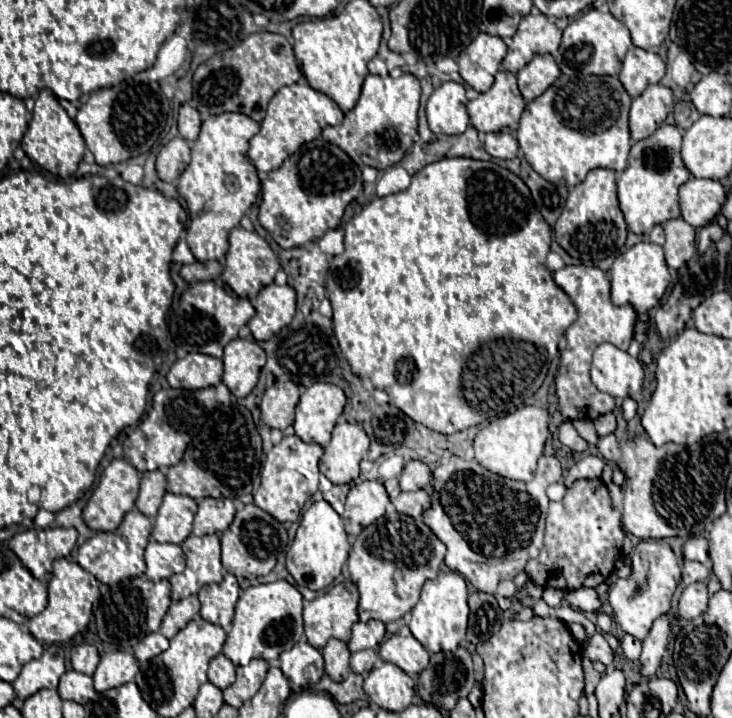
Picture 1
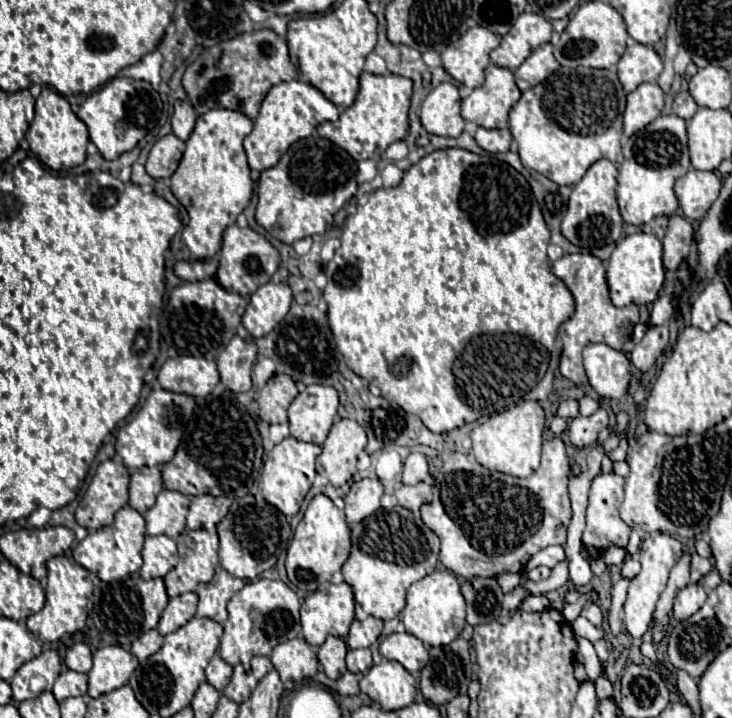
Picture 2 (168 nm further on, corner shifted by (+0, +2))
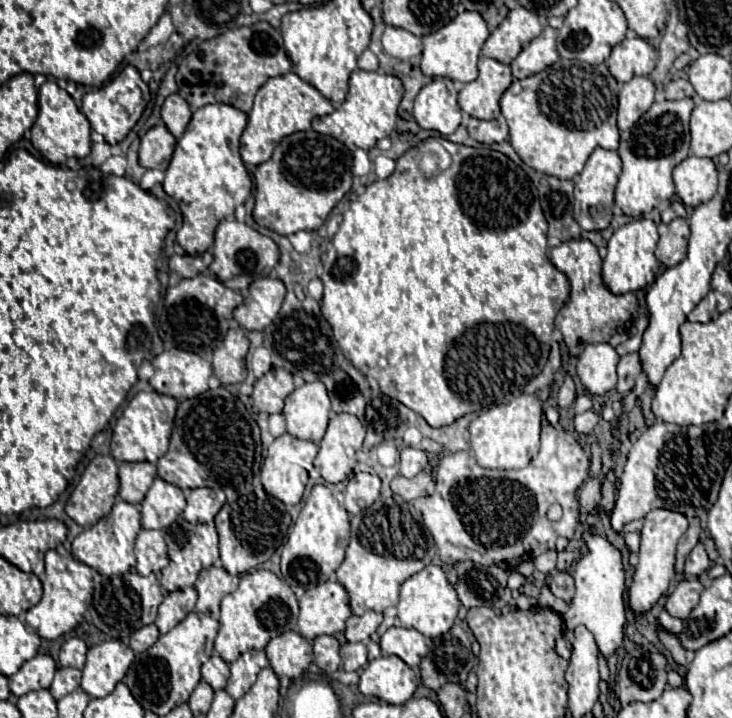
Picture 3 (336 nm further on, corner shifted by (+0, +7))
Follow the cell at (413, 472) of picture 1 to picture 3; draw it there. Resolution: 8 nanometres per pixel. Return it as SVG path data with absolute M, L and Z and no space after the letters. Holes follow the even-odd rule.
M404 447L400 457L402 457L402 461L400 461L400 475L404 475L404 477L414 477L428 465L426 453L422 449Z

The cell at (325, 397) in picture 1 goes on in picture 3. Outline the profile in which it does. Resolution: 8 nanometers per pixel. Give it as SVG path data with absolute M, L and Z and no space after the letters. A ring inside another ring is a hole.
M322 381L304 383L288 399L284 407L288 433L298 439L320 443L330 417L330 399Z

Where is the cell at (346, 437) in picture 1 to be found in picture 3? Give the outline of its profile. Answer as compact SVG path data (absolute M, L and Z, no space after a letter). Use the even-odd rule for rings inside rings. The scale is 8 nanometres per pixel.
M340 413L330 419L328 431L318 445L318 453L310 465L304 465L308 472L319 472L328 483L344 481L354 467L354 451L362 447L366 427L358 417ZM320 450L320 451L319 451ZM318 454L318 455L317 455ZM316 458L316 467L314 466Z

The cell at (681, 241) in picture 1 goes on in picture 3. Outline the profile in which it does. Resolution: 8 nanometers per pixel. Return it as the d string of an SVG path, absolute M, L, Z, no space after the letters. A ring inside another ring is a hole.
M682 217L672 219L672 223L668 225L668 233L664 233L660 237L660 241L658 241L656 257L666 267L678 265L686 257L686 241L688 241L688 237L690 237L688 221L682 219Z

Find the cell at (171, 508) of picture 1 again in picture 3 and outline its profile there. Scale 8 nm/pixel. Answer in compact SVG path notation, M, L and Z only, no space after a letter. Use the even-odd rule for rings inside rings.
M156 479L142 501L142 527L144 529L166 529L184 511L184 493L162 479Z

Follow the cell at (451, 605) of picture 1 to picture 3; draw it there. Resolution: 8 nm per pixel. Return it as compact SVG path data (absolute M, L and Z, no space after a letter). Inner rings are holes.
M428 565L420 573L412 575L410 579L406 579L402 583L402 587L400 587L398 619L400 619L402 627L416 629L424 637L434 639L434 637L440 637L440 635L448 633L450 627L456 623L458 609L460 609L458 595L454 593L454 587L450 585L444 569L438 567L438 565Z

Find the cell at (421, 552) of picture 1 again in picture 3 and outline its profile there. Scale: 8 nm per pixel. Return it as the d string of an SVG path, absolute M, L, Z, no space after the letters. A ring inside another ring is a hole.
M376 501L362 513L352 515L350 523L352 539L346 549L346 559L336 571L338 581L350 595L350 607L354 615L362 615L370 609L382 613L384 609L398 605L400 585L432 563L436 553L434 539L412 513L402 511L396 503L390 505L386 501Z

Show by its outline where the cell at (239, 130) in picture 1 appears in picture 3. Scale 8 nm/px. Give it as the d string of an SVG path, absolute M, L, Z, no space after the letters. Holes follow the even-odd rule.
M226 103L200 107L180 137L164 177L164 191L174 197L182 211L178 243L188 255L202 255L214 245L214 231L222 219L234 213L252 191L250 175L240 157L240 137L246 129L248 115Z

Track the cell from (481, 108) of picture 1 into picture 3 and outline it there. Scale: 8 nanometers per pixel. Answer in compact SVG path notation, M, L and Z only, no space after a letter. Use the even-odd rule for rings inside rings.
M488 57L478 61L478 71L478 79L466 83L458 93L458 105L476 119L498 119L500 97L512 85L512 71L508 65Z

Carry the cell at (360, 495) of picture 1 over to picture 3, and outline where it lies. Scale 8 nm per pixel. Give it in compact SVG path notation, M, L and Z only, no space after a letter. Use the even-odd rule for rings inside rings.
M356 473L344 491L344 509L350 515L370 507L380 497L380 477L374 473Z

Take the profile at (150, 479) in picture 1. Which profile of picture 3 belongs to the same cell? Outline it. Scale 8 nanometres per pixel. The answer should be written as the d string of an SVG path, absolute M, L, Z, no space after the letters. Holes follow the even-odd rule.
M142 461L142 463L122 463L118 469L118 477L120 477L118 497L132 505L140 505L158 473L156 465Z

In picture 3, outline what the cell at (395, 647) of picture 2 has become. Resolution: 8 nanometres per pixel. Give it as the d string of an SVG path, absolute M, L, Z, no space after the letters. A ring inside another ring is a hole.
M392 627L380 637L382 655L396 655L412 669L420 665L420 661L428 655L430 650L424 643L424 635L416 629Z

